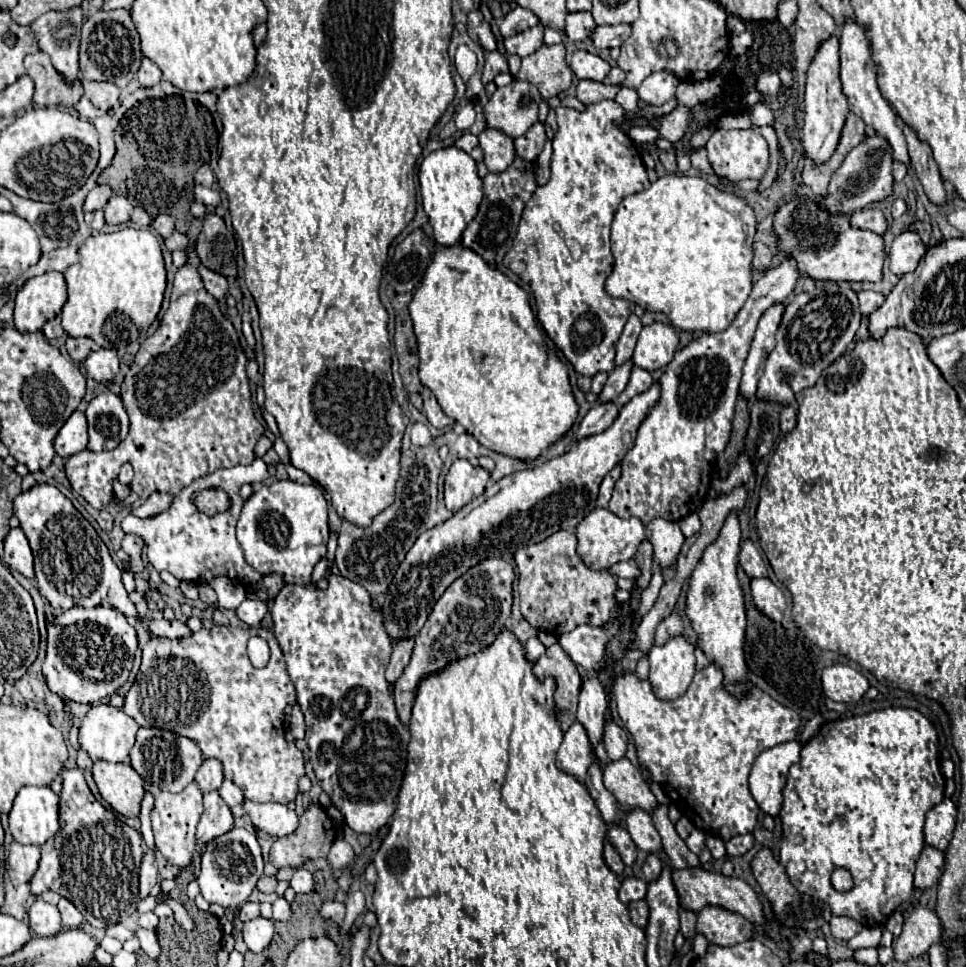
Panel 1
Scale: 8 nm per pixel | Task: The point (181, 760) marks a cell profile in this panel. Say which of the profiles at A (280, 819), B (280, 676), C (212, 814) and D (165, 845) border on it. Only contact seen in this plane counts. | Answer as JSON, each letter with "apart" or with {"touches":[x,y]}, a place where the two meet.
{"A":"apart","B":{"touches":[177,734]},"C":"apart","D":{"touches":[180,791]}}

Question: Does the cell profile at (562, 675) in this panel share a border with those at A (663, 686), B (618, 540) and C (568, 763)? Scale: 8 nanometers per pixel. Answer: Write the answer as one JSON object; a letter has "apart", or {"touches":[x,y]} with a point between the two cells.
{"A":"apart","B":"apart","C":{"touches":[570,726]}}

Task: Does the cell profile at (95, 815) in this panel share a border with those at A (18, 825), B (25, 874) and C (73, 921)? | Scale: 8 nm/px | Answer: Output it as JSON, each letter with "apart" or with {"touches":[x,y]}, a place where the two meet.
{"A":{"touches":[58,822]},"B":{"touches":[37,864]},"C":{"touches":[75,907]}}

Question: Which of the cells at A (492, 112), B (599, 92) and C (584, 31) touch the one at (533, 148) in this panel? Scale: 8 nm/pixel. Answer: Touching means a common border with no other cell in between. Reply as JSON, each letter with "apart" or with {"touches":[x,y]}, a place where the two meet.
{"A":{"touches":[526,131]},"B":"apart","C":"apart"}

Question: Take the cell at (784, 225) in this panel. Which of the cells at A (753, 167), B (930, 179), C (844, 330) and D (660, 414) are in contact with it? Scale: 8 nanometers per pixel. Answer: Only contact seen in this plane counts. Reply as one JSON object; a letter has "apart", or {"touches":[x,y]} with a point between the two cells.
{"A":"apart","B":"apart","C":{"touches":[833,281]},"D":{"touches":[794,260]}}

